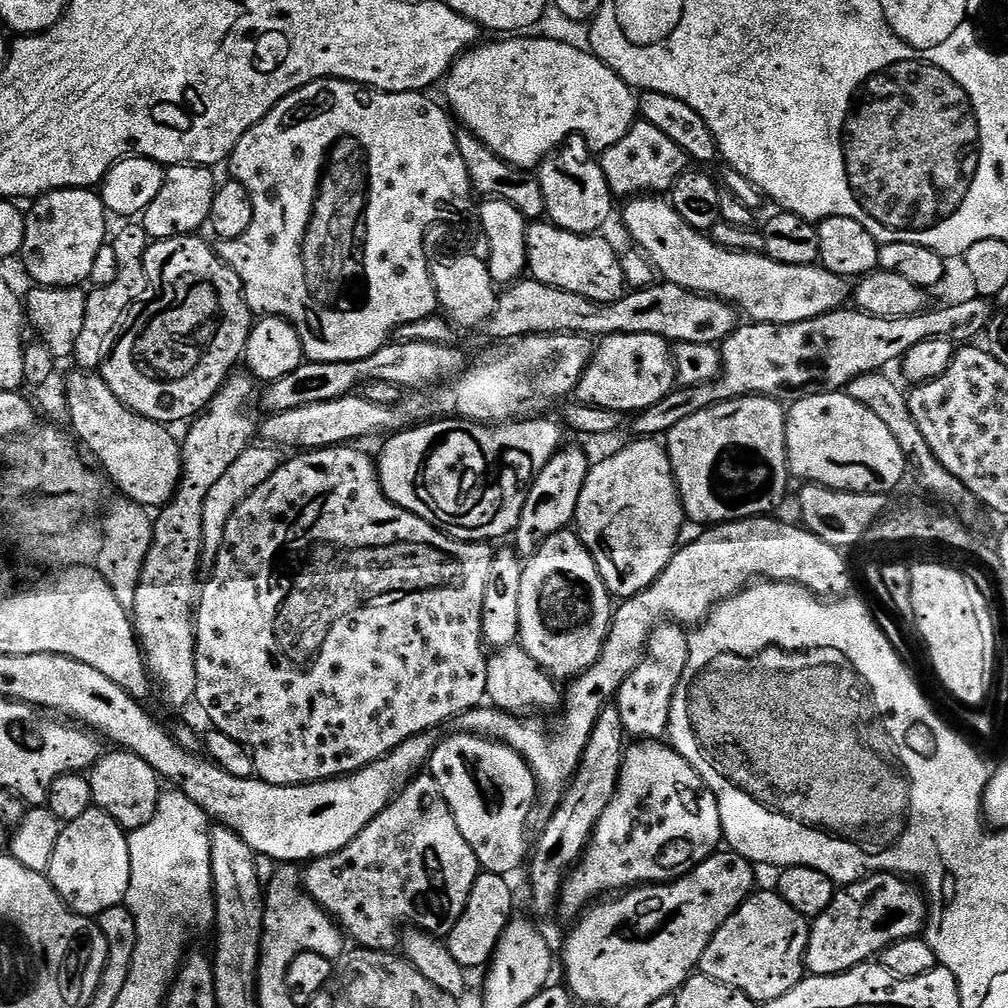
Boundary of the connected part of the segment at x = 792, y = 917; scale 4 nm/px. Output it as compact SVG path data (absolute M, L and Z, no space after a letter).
M775 890L769 892L753 891L748 899L738 906L738 910L710 938L706 950L702 954L698 965L699 975L714 978L714 982L722 982L726 986L734 986L734 990L742 990L755 1000L757 1005L766 1006L772 1000L782 998L794 986L798 986L806 976L806 965L804 959L808 953L808 934L810 931L809 917L798 914L790 902L780 897Z

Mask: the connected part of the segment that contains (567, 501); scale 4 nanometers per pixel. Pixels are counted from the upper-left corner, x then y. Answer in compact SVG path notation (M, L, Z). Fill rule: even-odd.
M565 445L552 456L550 462L539 472L527 494L519 524L513 533L514 547L521 557L533 556L546 538L565 531L574 521L578 498L588 477L591 461L578 446Z

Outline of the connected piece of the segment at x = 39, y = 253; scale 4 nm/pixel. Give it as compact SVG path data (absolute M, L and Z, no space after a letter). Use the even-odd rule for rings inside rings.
M63 188L39 197L32 206L24 217L26 238L19 254L31 283L42 288L74 288L91 281L94 258L110 236L110 213L103 200L87 188Z

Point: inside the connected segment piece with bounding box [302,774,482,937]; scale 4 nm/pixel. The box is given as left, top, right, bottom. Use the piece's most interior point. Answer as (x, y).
(411, 863)

